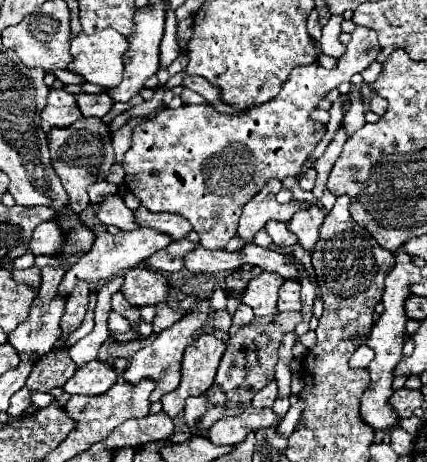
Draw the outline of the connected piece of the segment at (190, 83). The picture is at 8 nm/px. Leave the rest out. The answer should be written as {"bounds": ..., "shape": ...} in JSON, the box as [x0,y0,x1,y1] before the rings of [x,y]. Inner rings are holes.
{"bounds":[183,76,223,102],"shape":[[[185,76],[183,86],[195,90],[195,92],[201,94],[207,102],[217,102],[217,100],[221,100],[221,94],[223,94],[219,86],[211,84],[209,80],[205,80],[205,78],[201,78],[201,76]]]}

